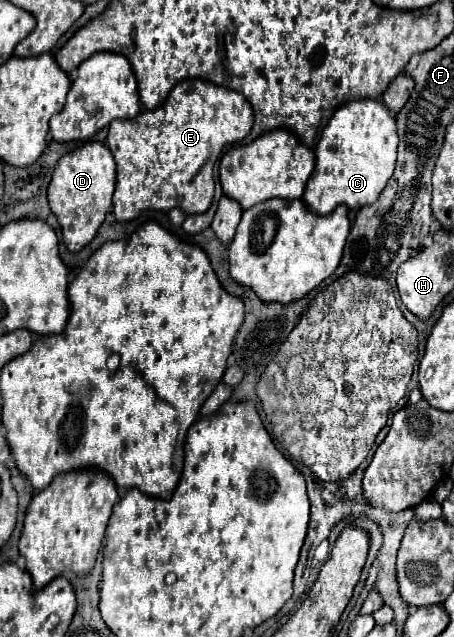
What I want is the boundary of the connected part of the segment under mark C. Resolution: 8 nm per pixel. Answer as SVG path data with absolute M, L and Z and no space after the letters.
M355 99L339 107L315 147L315 173L307 181L303 201L311 211L325 215L337 205L357 209L377 201L395 169L397 159L395 117L379 99Z

